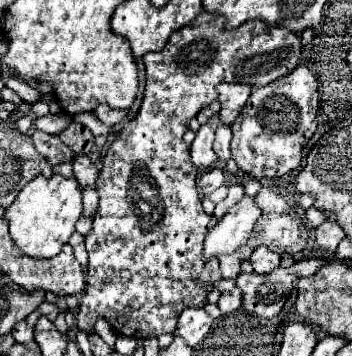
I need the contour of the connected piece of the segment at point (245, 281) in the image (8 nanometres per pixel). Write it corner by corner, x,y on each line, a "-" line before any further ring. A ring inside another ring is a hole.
312,258
304,262
296,262
290,268
276,268
268,274
240,274
236,280
236,286
244,292
242,308
258,314
262,318
276,318
284,302
292,294
292,284
300,276
314,276
318,268
322,268
328,260
324,258

